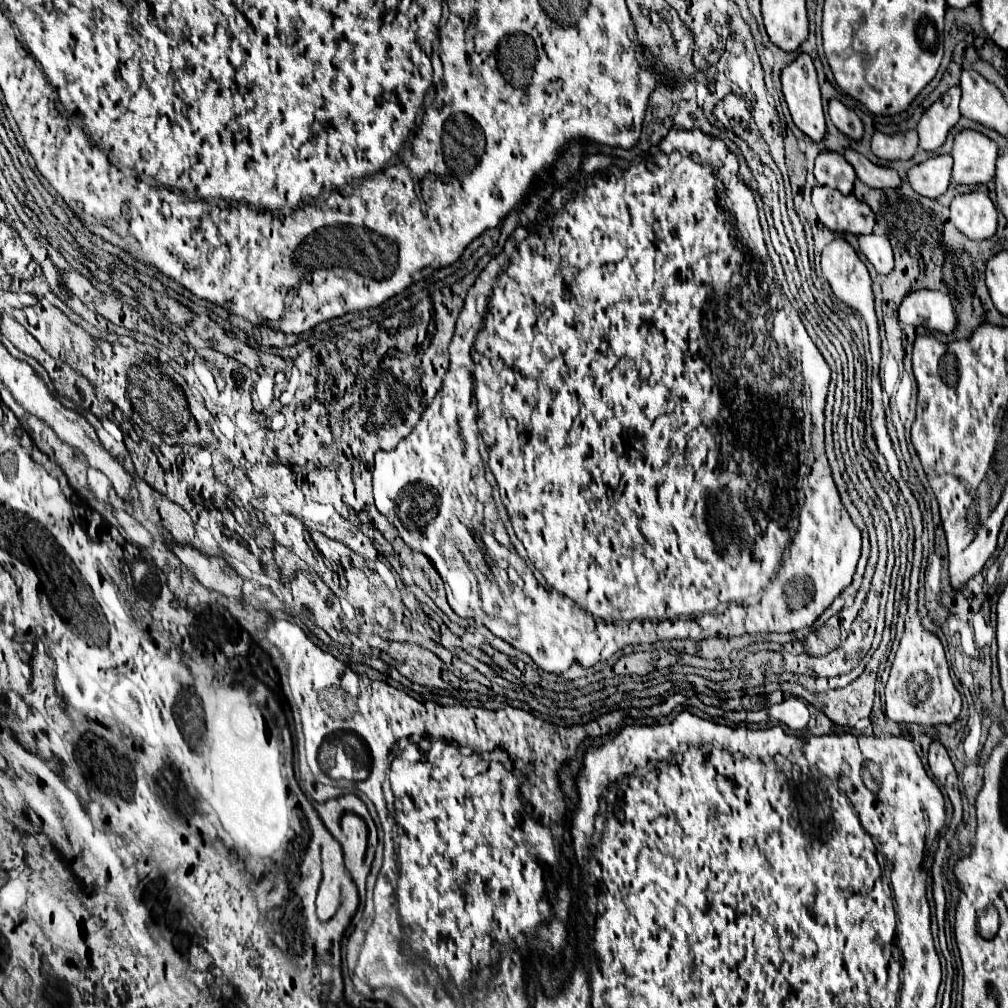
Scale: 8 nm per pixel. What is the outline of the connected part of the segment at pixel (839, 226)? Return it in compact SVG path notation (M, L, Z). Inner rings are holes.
M815 186L811 198L819 220L833 232L849 232L859 236L869 234L875 226L871 208L853 194L845 196L835 188Z

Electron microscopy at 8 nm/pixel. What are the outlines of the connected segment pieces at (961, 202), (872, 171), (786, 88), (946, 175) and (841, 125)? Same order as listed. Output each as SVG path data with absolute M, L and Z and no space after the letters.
M983 192L957 194L951 202L951 220L967 238L985 240L997 230L997 208Z
M851 148L843 150L843 158L855 168L857 178L863 184L871 186L871 188L887 190L887 188L897 188L901 184L901 178L899 178L899 174L893 168L877 166L867 156L863 156L863 154L859 154L859 152L851 150Z
M799 54L783 68L781 86L797 128L811 140L819 142L825 134L825 114L821 106L817 72L809 54Z
M949 154L929 158L927 162L921 162L907 172L909 184L917 194L937 198L947 190L951 182L951 166L953 160Z
M831 100L827 112L829 112L833 124L835 124L843 134L847 134L847 136L853 138L853 140L859 140L859 138L863 136L863 124L861 124L859 116L857 116L853 110L849 110L845 104L841 104L839 100Z

